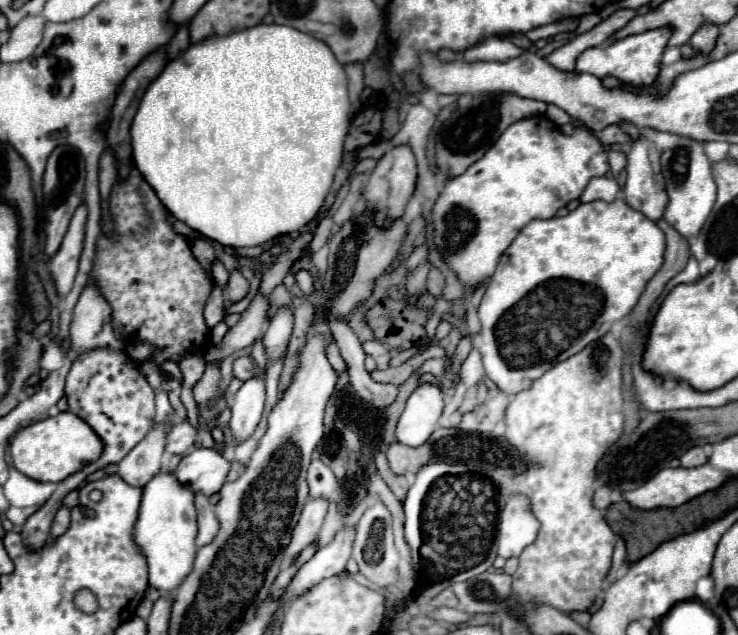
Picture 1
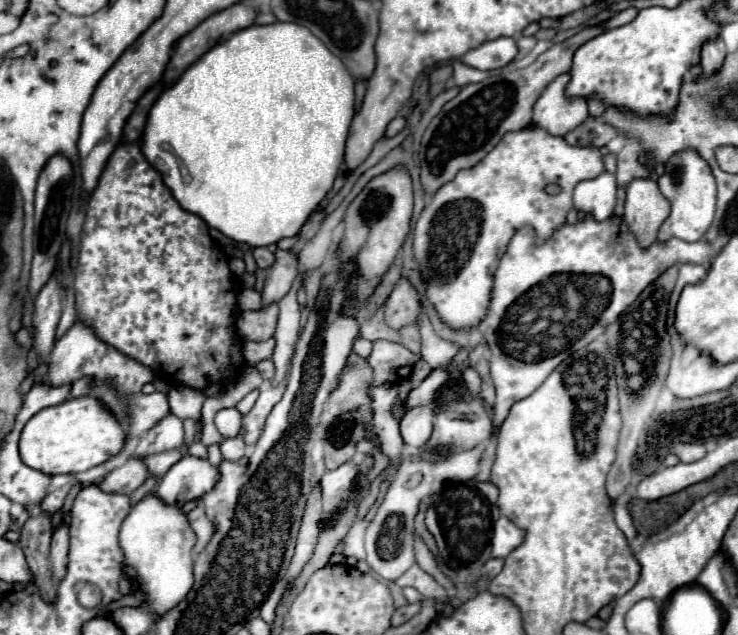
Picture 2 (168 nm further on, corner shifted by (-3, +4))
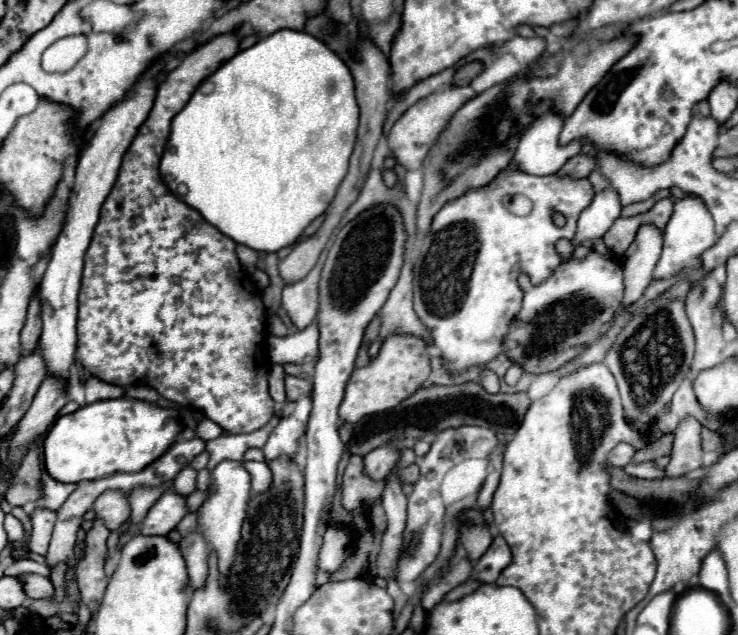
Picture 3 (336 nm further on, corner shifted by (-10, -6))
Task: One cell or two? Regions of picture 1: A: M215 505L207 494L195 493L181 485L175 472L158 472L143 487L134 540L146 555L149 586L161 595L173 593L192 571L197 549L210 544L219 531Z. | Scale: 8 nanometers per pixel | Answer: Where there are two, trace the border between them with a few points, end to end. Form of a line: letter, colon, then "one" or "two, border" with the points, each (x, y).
A: two, border (195, 493), (194, 508), (197, 532), (194, 543), (197, 548)

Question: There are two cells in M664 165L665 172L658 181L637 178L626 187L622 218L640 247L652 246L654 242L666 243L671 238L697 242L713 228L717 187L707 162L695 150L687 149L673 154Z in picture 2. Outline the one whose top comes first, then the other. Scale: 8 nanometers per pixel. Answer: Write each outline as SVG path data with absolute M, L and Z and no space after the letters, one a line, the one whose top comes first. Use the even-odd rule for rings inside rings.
M693 149L673 154L664 165L665 172L658 178L657 184L671 209L658 230L656 242L666 243L671 238L678 238L691 243L704 239L707 230L713 228L716 214L717 187L710 166Z
M637 178L627 185L622 218L640 247L652 246L656 242L658 230L669 216L670 209L657 181Z

